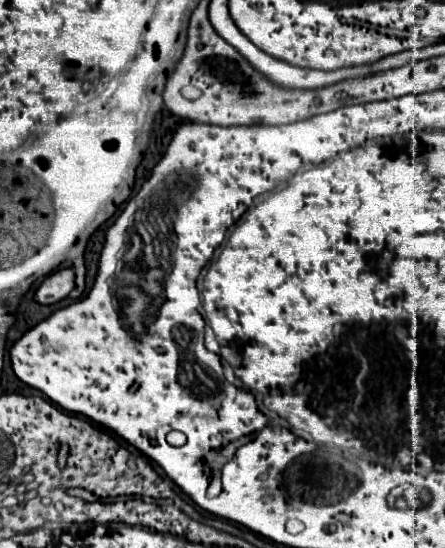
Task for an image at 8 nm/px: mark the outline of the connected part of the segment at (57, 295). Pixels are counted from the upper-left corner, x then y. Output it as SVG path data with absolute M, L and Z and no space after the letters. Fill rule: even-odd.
M64 268L64 270L58 270L54 274L50 274L48 278L54 278L54 280L44 280L36 292L36 300L40 304L54 304L54 302L60 302L62 298L66 298L72 288L74 288L74 270L72 268Z

